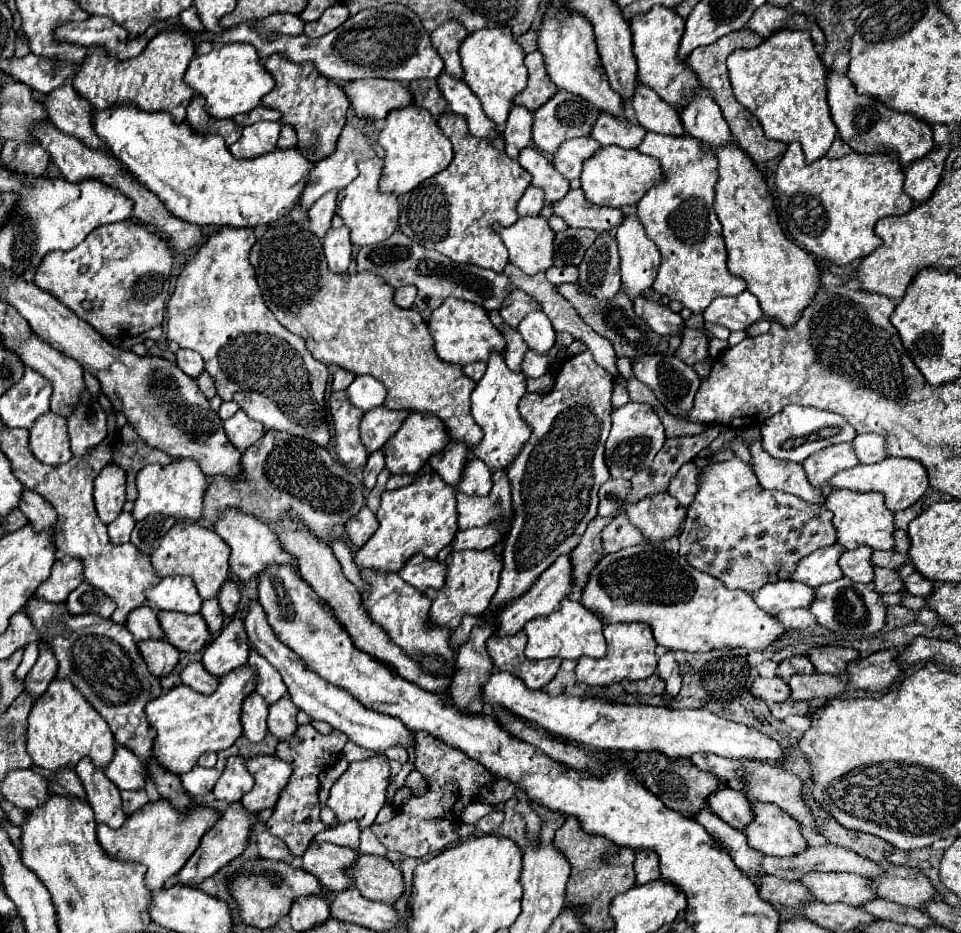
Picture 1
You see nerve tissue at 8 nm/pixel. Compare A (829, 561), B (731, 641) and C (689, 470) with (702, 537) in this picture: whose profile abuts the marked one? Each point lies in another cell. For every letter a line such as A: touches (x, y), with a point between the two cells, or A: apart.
A: touches (809, 555)
B: touches (722, 581)
C: touches (697, 491)

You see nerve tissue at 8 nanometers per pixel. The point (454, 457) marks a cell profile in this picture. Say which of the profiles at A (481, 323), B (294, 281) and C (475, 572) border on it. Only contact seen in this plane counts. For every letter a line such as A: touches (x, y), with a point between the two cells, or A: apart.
A: apart
B: touches (463, 442)
C: apart

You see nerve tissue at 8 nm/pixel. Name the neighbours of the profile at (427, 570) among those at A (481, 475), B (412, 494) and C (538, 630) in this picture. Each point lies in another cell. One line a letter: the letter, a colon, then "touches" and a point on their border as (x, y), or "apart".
A: apart
B: touches (415, 555)
C: apart

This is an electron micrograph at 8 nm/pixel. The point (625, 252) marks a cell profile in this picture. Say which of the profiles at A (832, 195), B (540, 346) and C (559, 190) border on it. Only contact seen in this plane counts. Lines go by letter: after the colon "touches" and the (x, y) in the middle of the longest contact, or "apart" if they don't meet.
A: apart
B: apart
C: apart

